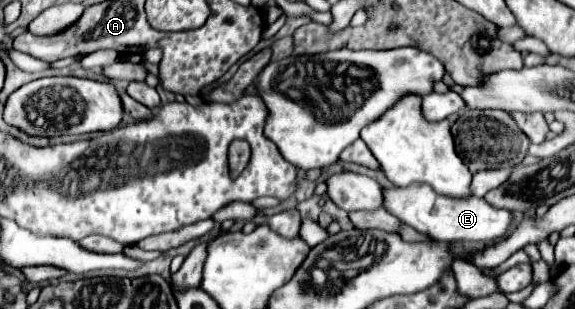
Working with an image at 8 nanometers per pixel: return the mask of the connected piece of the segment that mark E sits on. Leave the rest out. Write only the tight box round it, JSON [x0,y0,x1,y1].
[383,183,511,245]

